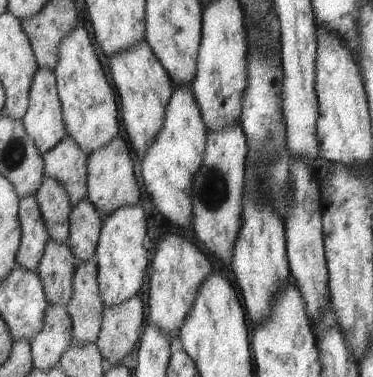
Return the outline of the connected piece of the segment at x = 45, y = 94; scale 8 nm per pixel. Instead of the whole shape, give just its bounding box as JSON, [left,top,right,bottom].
[22,69,69,156]

